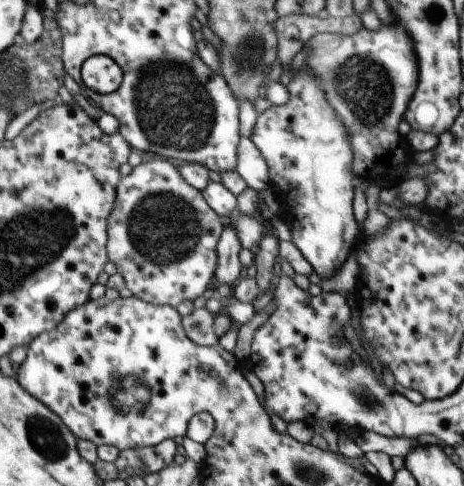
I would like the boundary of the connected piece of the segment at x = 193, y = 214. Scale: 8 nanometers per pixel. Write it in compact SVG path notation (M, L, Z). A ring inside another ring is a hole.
M155 156L153 161L135 166L119 182L107 222L108 261L115 264L117 274L123 277L133 296L153 305L176 308L185 300L195 301L212 287L217 267L217 242L225 225L223 220L209 207L202 192L179 175L178 168L167 159Z

